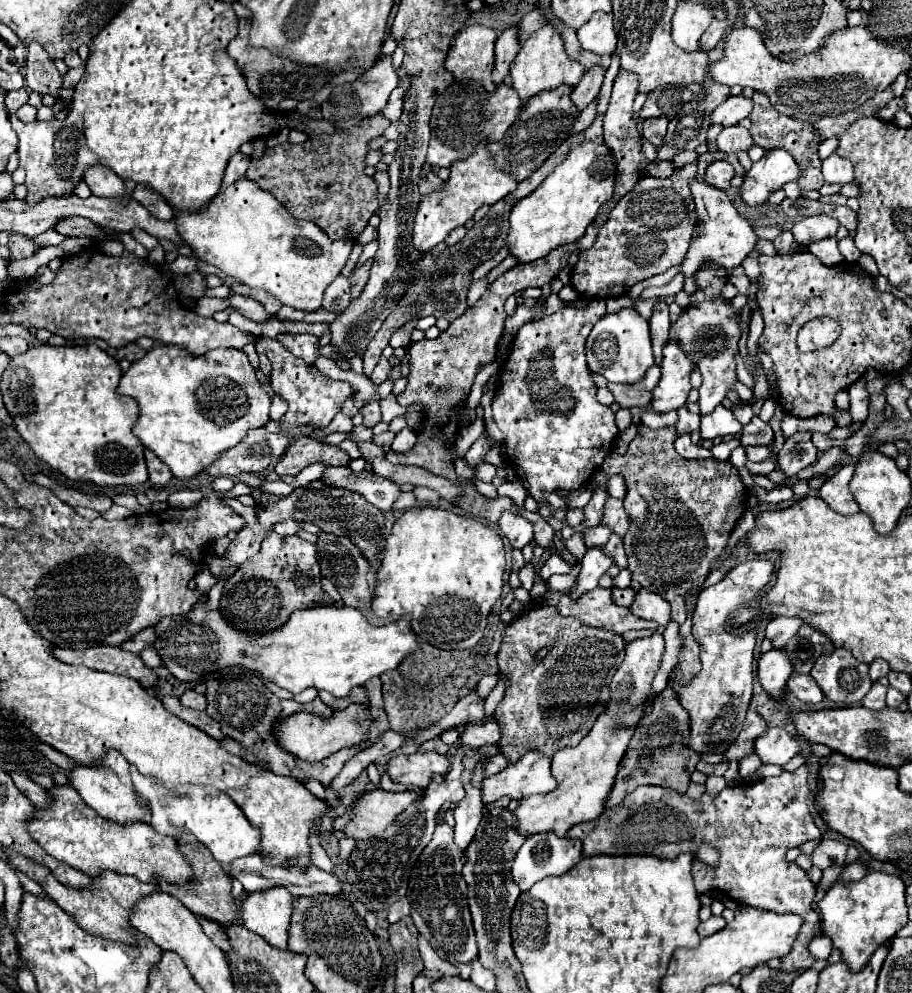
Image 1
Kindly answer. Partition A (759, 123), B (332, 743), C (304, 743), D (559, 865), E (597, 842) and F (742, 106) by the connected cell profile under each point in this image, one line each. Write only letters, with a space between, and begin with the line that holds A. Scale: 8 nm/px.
A
B C
D
E
F

